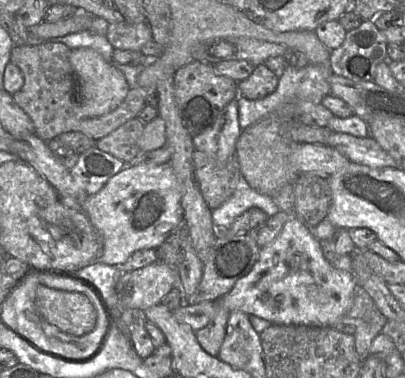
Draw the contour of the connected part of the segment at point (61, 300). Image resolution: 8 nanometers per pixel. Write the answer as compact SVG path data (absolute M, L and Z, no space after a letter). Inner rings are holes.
M40 285L36 300L40 316L66 334L82 336L95 326L96 312L84 295Z

